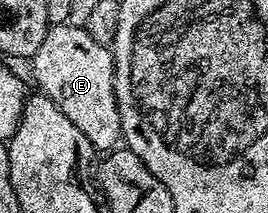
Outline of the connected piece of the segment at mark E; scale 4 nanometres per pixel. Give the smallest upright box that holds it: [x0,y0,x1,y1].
[30,22,121,153]

